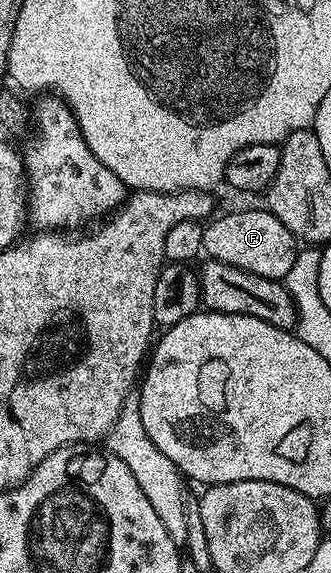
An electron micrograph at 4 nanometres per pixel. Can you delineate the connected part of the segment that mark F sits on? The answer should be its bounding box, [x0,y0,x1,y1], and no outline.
[203,209,299,280]

